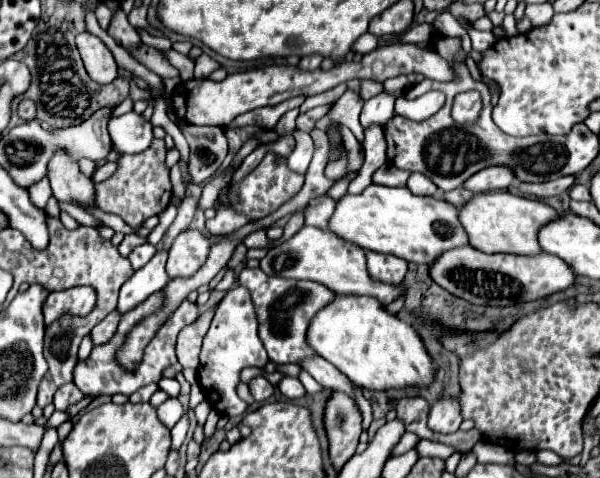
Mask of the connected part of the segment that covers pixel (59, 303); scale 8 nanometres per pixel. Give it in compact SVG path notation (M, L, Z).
M75 286L69 290L51 292L43 306L45 324L53 324L63 314L87 316L95 308L95 302L97 302L97 294L89 286Z

